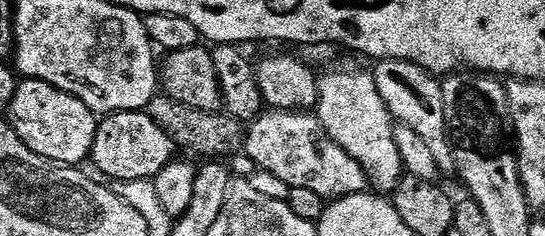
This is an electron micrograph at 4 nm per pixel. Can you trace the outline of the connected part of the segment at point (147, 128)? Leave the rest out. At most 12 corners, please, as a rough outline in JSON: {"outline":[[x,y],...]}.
{"outline":[[149,113],[98,123],[90,158],[114,182],[152,180],[176,144]]}

